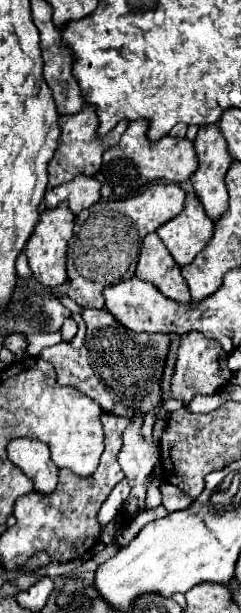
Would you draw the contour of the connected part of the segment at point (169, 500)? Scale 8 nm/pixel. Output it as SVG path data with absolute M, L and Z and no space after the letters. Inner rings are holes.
M168 483L162 485L162 505L164 505L168 511L186 509L192 501L194 501L194 499L188 499L178 487L168 485Z

